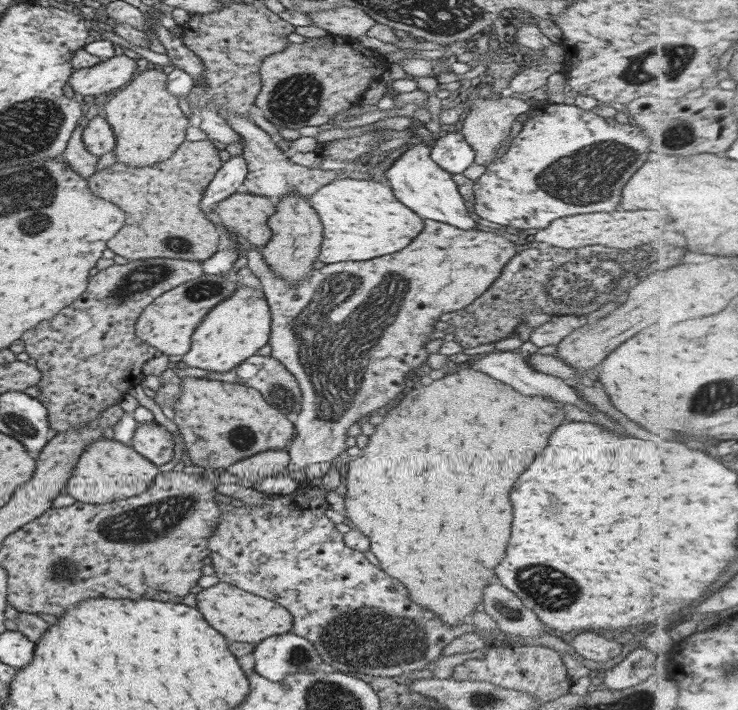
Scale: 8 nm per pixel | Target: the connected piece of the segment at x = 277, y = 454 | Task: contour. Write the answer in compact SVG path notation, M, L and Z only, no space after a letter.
M287 448L283 450L266 450L243 458L224 468L224 471L235 478L254 483L260 481L263 476L274 476L282 468L286 468L289 462Z

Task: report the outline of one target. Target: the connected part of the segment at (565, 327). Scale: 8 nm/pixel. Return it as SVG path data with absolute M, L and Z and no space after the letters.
M553 316L549 322L532 328L529 340L536 348L544 346L556 346L569 332L587 323L587 318L579 316Z

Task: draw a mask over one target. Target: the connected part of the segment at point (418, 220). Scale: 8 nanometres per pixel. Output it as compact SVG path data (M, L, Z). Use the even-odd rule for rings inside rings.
M337 178L321 186L313 203L318 208L323 230L323 242L317 260L325 265L366 261L375 256L397 252L423 230L423 219L399 204L391 187L383 186L372 179Z

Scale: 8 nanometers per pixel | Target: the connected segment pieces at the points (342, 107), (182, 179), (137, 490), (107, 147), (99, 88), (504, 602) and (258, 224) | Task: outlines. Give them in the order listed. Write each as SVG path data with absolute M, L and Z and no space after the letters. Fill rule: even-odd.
M325 34L319 38L305 38L301 43L287 46L263 58L260 69L260 91L254 107L259 114L276 126L298 130L302 126L324 127L333 115L360 106L369 85L387 72L385 55L365 49L357 39Z
M183 141L171 154L171 158L162 160L155 166L147 168L127 168L123 164L112 164L106 168L95 170L87 178L87 188L93 196L103 198L115 204L125 214L125 224L121 226L119 234L107 242L107 248L117 256L131 260L147 260L147 258L181 258L183 260L197 260L199 263L211 258L219 246L219 229L205 214L199 210L199 200L207 184L222 165L217 149L211 141Z
M99 438L85 446L79 454L71 478L65 482L63 492L73 500L87 504L105 504L107 502L131 498L141 494L159 474L157 467L135 452L129 444L115 439Z
M101 114L87 121L81 132L81 140L85 150L96 157L111 152L115 146L113 130Z
M119 50L111 58L76 69L65 84L69 84L73 92L83 96L92 97L103 92L117 91L132 80L133 72L138 70L141 64L142 61L137 57Z
M489 584L483 590L482 609L495 622L497 630L511 636L511 638L533 638L545 633L546 628L541 628L541 621L535 614L525 608L515 594L505 590L503 586Z
M233 192L212 208L221 226L232 229L252 247L263 246L271 237L267 219L275 212L272 201L265 196Z

